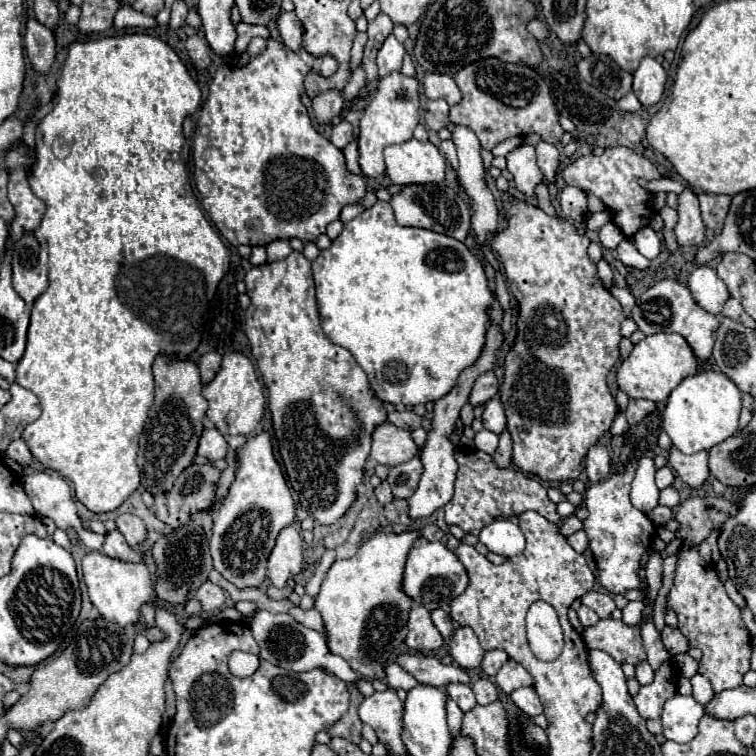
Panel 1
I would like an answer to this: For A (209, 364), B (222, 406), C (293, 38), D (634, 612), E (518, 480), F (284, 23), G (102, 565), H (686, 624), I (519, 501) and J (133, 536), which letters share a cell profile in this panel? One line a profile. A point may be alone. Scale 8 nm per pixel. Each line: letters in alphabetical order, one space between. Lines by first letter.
A
B
C F
D
E I
G
H
J

